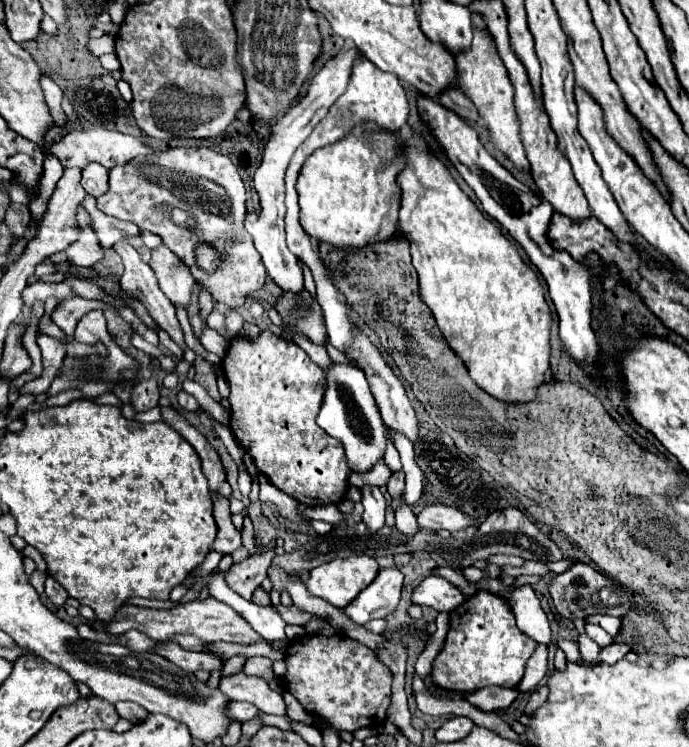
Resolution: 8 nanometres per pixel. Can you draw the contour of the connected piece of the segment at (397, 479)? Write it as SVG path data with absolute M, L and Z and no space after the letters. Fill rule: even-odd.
M401 470L401 472L397 472L397 474L391 476L391 480L387 482L387 490L389 490L391 498L401 498L403 488L405 488L405 474Z

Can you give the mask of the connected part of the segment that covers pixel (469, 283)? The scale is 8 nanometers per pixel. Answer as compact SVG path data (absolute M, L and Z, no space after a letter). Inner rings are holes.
M411 134L403 148L407 166L397 178L403 190L399 228L411 242L413 266L419 274L421 300L431 308L447 344L463 360L469 376L481 390L507 404L535 400L537 388L547 382L551 356L551 310L545 302L543 286L539 284L535 272L521 260L517 248L493 222L485 220L469 196L451 178L445 164L427 150L419 134Z

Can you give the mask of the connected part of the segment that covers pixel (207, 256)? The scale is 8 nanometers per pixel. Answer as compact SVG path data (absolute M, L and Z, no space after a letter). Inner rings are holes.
M199 244L199 246L195 248L195 254L197 254L197 264L199 264L203 270L207 270L207 272L215 272L215 270L217 270L219 256L217 256L217 252L215 252L211 246Z

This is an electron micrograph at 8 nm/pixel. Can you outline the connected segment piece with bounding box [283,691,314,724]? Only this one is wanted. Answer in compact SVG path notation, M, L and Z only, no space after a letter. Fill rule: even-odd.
M284 691L283 696L285 697L285 703L287 705L287 716L291 720L306 724L314 723L313 715L309 714L290 692Z

